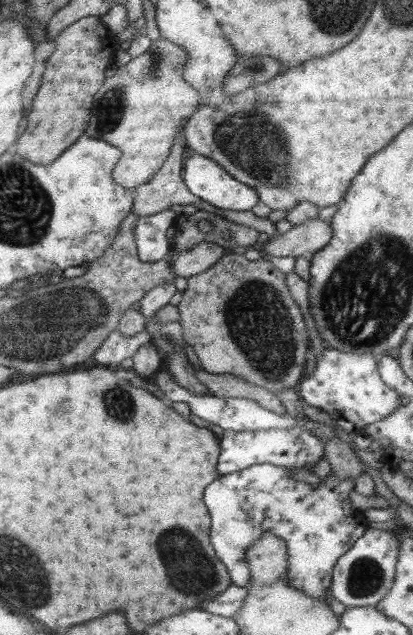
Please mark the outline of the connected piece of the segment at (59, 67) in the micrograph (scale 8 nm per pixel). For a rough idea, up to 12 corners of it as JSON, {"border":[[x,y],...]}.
{"border":[[100,17],[55,38],[17,154],[51,164],[88,127],[120,50]]}

